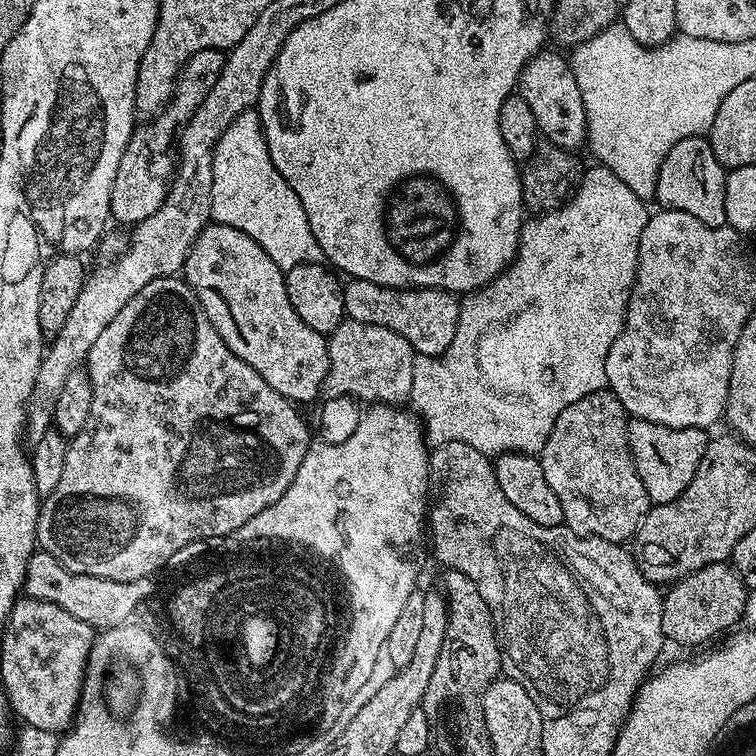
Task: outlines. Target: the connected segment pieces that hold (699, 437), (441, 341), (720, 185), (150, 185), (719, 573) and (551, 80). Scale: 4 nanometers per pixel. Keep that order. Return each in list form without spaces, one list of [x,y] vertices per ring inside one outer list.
[[[633,419],[629,423],[628,445],[634,458],[634,466],[638,470],[638,478],[642,478],[642,486],[646,486],[646,494],[653,505],[678,499],[682,490],[690,486],[698,470],[698,462],[702,462],[702,454],[709,439],[709,433],[703,428],[671,428],[658,426],[658,422],[638,419]]]
[[[349,279],[344,284],[344,315],[354,322],[366,322],[374,326],[386,326],[386,330],[394,330],[394,334],[402,334],[406,342],[412,344],[421,356],[441,356],[454,342],[454,334],[458,330],[458,314],[460,300],[451,292],[444,292],[440,288],[391,288],[378,286],[378,282]]]
[[[691,136],[665,156],[661,173],[658,174],[658,184],[655,203],[661,209],[673,208],[686,214],[694,214],[698,222],[706,222],[711,228],[722,228],[727,225],[726,218],[726,170],[714,158],[714,150],[707,138]]]
[[[218,48],[198,50],[198,54],[191,56],[188,63],[180,69],[174,85],[174,95],[167,107],[133,131],[120,159],[114,186],[110,190],[111,219],[115,223],[117,220],[120,224],[128,224],[127,226],[141,224],[162,206],[168,193],[170,173],[174,168],[173,157],[168,157],[167,152],[171,148],[173,151],[178,129],[196,113],[198,106],[202,106],[210,86],[214,86],[222,70],[224,57],[225,53]]]
[[[731,563],[706,566],[686,578],[677,580],[663,593],[664,635],[671,643],[673,640],[676,644],[704,644],[715,636],[723,637],[729,630],[735,629],[737,627],[735,624],[743,618],[748,595],[749,589]]]
[[[542,50],[526,66],[520,75],[518,95],[534,110],[536,127],[545,141],[559,148],[576,150],[588,138],[586,110],[582,102],[582,90],[578,90],[578,78],[574,78],[569,57],[559,51]]]

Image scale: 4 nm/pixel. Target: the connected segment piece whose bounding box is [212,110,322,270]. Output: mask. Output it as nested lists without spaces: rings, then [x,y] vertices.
[[[259,111],[238,114],[212,151],[212,220],[254,238],[279,268],[321,263],[320,247],[310,230],[306,210],[270,158]]]

